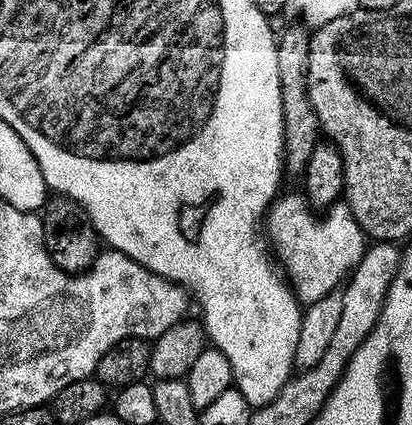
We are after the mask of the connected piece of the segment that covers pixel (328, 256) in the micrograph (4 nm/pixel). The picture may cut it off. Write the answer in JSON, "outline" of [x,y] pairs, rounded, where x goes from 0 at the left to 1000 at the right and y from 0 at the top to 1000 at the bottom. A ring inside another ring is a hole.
{"outline":[[[731,454],[680,466],[653,487],[655,525],[646,532],[655,548],[655,569],[665,576],[663,605],[670,616],[675,605],[672,624],[689,638],[701,680],[711,685],[716,701],[726,713],[750,715],[808,689],[816,673],[833,666],[871,612],[888,600],[893,562],[837,473],[813,475],[772,511],[757,501]]]}

